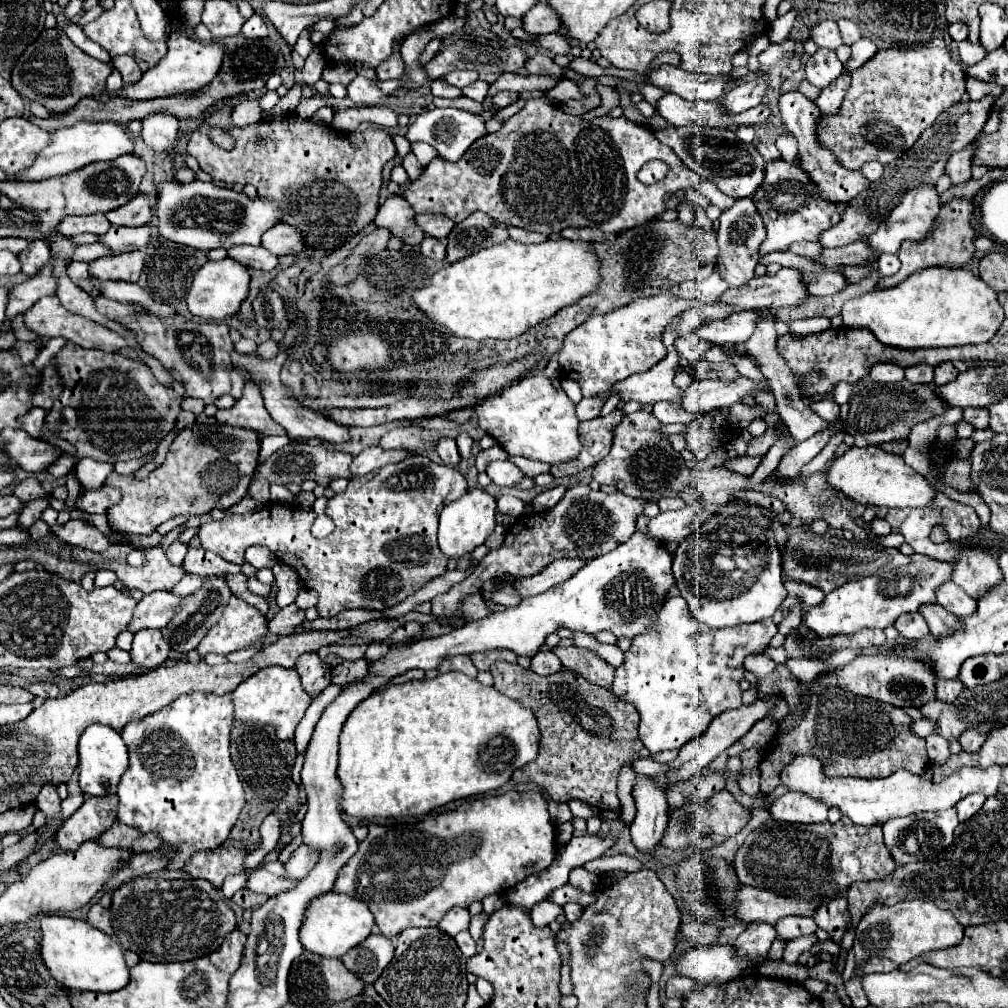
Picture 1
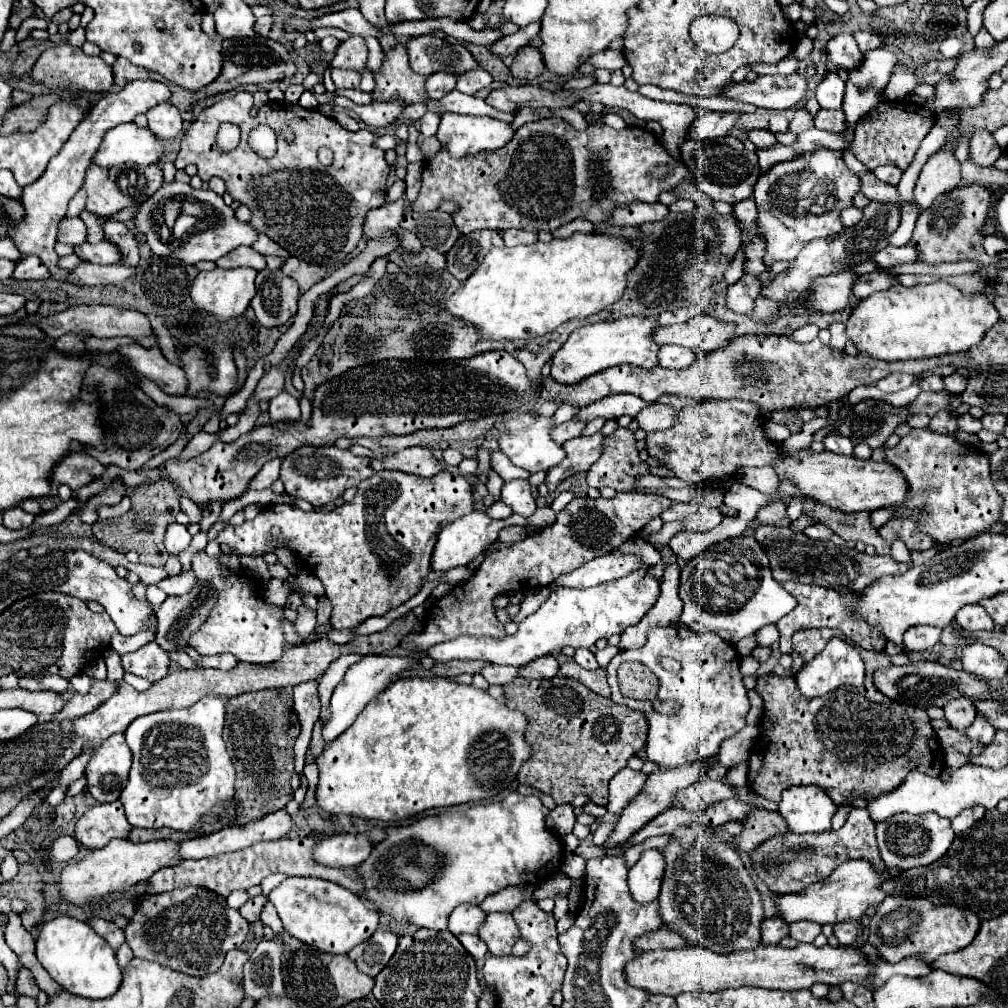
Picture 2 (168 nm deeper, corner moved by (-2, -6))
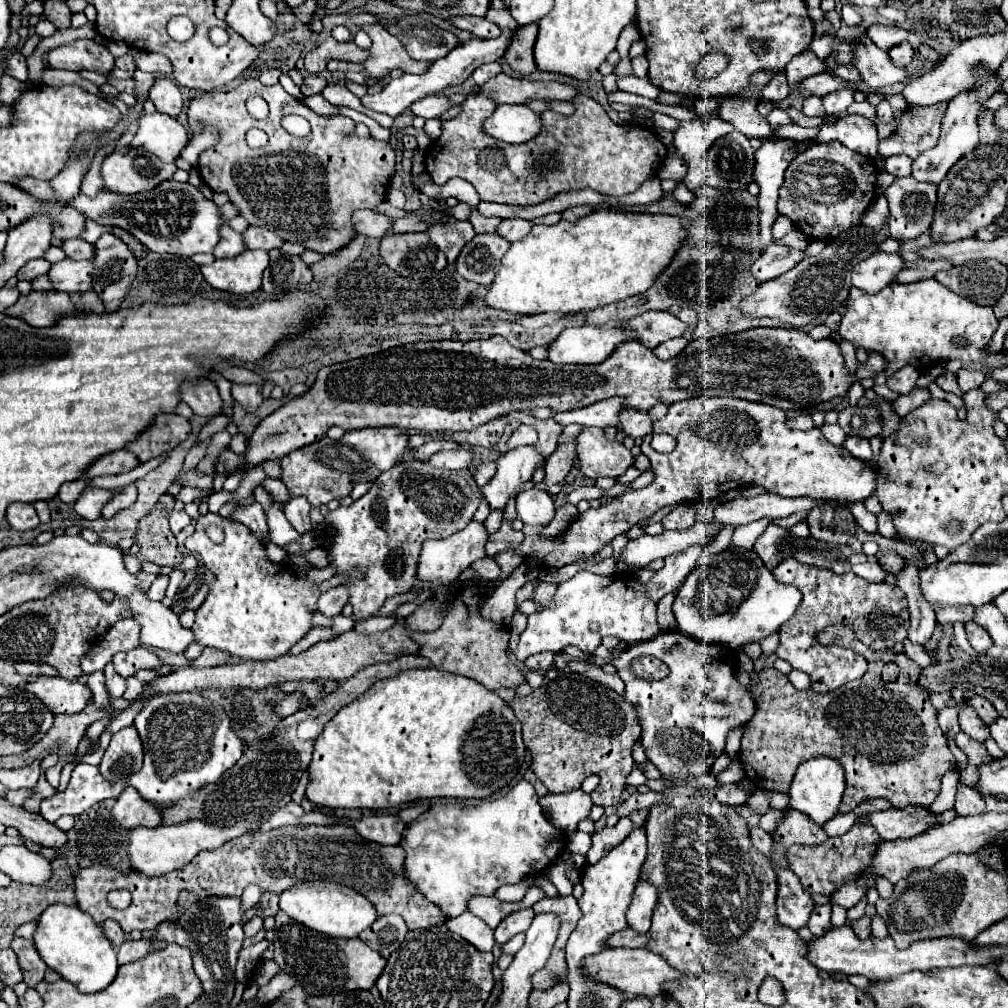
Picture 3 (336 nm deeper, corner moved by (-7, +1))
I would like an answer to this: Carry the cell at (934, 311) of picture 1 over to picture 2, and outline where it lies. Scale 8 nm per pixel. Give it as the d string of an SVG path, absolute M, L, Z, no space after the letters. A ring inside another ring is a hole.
M933 282L913 288L893 286L863 298L851 310L845 332L847 340L853 342L859 352L867 352L877 360L921 360L967 352L981 342L983 334L997 320L999 312L985 296L963 296L951 284Z

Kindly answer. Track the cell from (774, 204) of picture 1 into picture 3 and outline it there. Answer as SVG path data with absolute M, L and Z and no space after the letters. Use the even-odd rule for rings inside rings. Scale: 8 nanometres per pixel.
M840 141L820 143L800 153L786 169L778 197L778 213L788 217L808 239L834 239L840 231L860 225L864 211L874 201L874 161L850 151Z

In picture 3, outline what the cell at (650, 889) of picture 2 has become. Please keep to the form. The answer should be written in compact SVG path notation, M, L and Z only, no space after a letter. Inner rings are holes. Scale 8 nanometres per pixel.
M640 879L636 883L636 891L634 891L634 899L632 905L628 909L628 921L630 927L638 933L646 933L650 929L650 921L652 921L652 911L658 903L658 889L646 881Z

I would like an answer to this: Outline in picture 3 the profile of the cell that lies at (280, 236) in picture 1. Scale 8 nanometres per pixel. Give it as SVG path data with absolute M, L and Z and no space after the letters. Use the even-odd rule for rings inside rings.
M248 227L242 237L246 237L246 247L248 249L270 251L270 249L282 247L282 243L284 243L276 233L268 231L268 229L262 229L262 227Z

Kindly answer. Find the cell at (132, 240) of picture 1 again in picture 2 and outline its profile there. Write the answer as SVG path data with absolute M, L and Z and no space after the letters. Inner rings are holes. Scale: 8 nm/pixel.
M103 240L97 244L79 244L75 246L75 256L79 256L81 260L93 262L93 264L115 264L121 260L121 254L117 250L117 246L113 246L111 242Z

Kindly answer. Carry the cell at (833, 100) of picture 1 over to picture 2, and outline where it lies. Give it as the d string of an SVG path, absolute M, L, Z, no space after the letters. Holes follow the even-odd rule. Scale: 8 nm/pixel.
M821 110L815 116L815 126L819 130L827 130L827 132L845 132L845 114L843 110Z

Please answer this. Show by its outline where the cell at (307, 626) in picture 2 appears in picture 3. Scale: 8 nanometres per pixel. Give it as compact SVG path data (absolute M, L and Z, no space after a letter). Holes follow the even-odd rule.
M340 585L340 587L334 587L334 589L328 589L316 603L318 611L324 615L324 617L334 617L342 611L342 607L346 605L348 601L348 593L346 593L346 587Z

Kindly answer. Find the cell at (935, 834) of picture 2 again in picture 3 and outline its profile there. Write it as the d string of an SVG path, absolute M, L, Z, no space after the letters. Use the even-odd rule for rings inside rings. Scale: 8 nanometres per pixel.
M908 805L904 809L888 809L878 811L870 815L870 825L878 831L882 839L894 841L894 839L912 839L920 833L924 833L932 825L942 825L958 817L954 809L932 813L928 807L922 805Z

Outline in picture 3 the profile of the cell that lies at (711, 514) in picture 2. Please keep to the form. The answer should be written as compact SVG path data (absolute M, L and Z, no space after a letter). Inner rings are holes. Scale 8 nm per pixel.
M764 493L756 497L738 497L726 501L714 509L714 521L718 523L732 523L732 525L746 525L758 521L762 517L780 519L788 517L796 511L810 511L814 507L814 499L810 497L782 497L774 493Z

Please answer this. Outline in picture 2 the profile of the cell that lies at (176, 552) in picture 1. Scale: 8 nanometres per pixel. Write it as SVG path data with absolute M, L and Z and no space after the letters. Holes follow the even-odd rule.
M173 522L169 524L167 532L165 532L165 548L169 554L179 554L181 550L185 550L191 542L191 534L187 532L185 526Z

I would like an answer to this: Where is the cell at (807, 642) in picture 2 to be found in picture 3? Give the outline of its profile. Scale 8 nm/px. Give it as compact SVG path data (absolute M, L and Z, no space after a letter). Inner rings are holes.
M832 625L826 627L816 635L818 643L830 645L833 638L838 643L842 638L848 638L848 647L858 655L864 655L870 661L868 675L860 677L858 681L846 683L834 691L828 693L816 693L814 689L798 691L784 673L776 669L762 669L762 671L752 671L752 685L750 693L754 701L758 703L758 711L754 713L752 721L748 723L748 729L742 737L742 751L740 751L740 763L744 767L744 773L748 781L754 787L762 789L772 789L772 791L782 791L788 793L788 787L792 783L792 777L798 769L800 763L818 757L838 757L840 765L844 767L846 775L846 791L842 797L840 813L848 813L856 809L866 797L884 797L888 799L894 807L902 805L930 805L938 793L940 793L940 779L948 769L954 769L956 761L954 755L948 749L946 737L940 731L936 723L936 709L930 703L930 697L926 695L924 689L916 685L916 675L920 673L920 667L910 661L906 655L896 655L900 661L900 677L894 683L882 681L882 665L886 663L886 657L892 661L892 651L872 651L870 647L862 645L855 637L855 633L844 625Z

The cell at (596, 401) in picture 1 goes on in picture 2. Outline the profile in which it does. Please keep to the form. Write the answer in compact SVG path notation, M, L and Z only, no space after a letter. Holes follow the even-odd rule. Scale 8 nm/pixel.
M569 420L569 422L563 422L563 424L559 424L557 428L553 428L551 436L553 436L553 440L555 440L557 444L563 444L563 442L567 442L569 438L581 436L581 430L583 430L583 428L585 428L585 422L573 422L573 420Z

